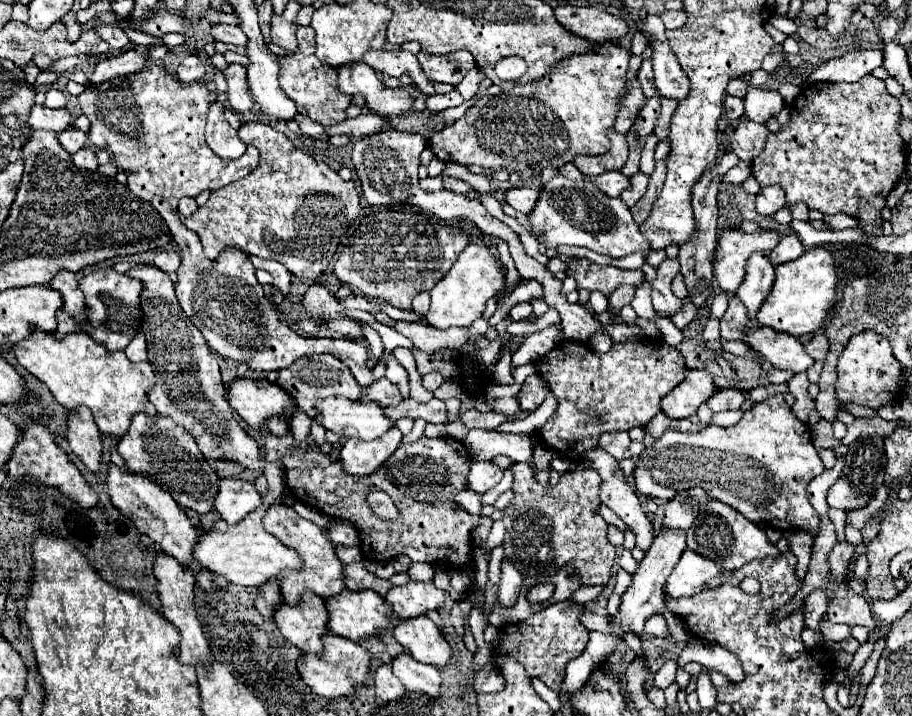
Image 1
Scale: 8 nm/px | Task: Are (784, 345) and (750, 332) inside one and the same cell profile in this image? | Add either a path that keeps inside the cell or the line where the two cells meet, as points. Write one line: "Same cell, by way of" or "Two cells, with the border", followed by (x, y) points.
Same cell, by way of (778, 347)

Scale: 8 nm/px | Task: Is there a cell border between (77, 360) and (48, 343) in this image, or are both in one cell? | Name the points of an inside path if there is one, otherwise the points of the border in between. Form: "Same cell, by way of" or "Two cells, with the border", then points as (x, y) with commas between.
Same cell, by way of (61, 349)

